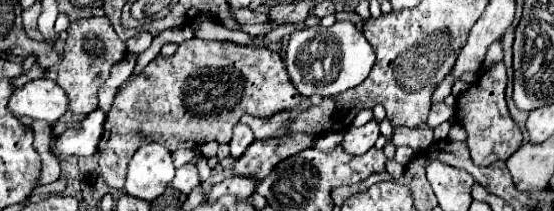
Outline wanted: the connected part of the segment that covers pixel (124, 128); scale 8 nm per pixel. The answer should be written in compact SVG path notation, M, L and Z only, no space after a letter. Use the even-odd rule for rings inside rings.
M191 38L179 44L177 52L169 58L157 56L151 60L137 78L133 78L117 96L105 118L105 130L99 142L99 166L105 182L121 190L125 184L127 164L139 146L147 142L161 142L169 152L179 148L199 148L209 140L227 144L231 132L243 114L269 118L281 110L293 110L303 102L301 94L293 88L279 52L263 46L239 46L233 42L215 42Z

